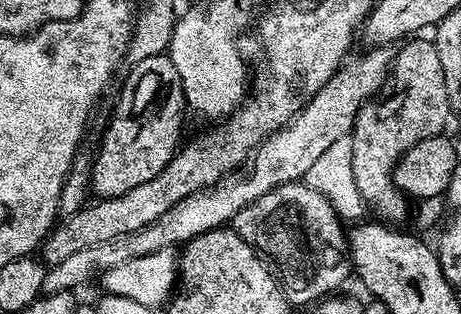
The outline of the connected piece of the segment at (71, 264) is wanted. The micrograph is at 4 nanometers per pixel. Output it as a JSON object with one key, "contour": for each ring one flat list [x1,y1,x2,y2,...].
{"contour":[[372,47,366,52,368,53,358,58,357,61,349,60,341,65,339,71,322,87,322,91,318,91,318,95,314,95,314,99,310,99,310,103,306,103,303,111,290,124,283,125,279,131,270,134,256,148,250,158,252,170,249,171,248,177,229,175,218,184,210,185,206,189,201,189,199,193,174,203,174,207,170,207,166,211,166,215,158,215,158,219,154,219,154,223,146,223,146,227,138,227,138,231,130,231,126,235,114,235,114,239,106,239,94,247,85,247,83,251,74,251,74,255,62,259,62,263,51,266,45,272,43,292,57,293,63,289,76,291,79,290,79,285,84,285,91,279,92,273,102,275,110,267,118,267,118,263,126,263,130,259,138,259,142,255,154,255,154,251,183,247,190,239,194,239,206,231,227,226,232,218,238,215,238,211,242,211,242,207,262,199,262,195,266,195,266,191,274,191,274,187,282,187,292,181,300,181,306,175,306,171,309,171,310,167,317,162,317,158,321,157,322,152,341,137,351,134,358,111,384,88,384,80,388,78,388,71,392,67,393,50,388,47]]}

